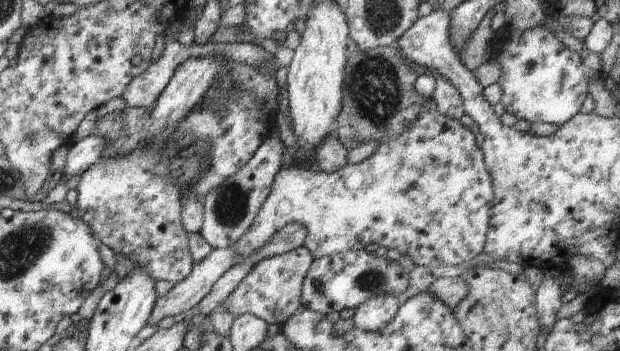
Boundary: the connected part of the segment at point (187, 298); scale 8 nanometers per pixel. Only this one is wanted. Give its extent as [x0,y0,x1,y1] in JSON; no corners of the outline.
[147,247,234,324]

